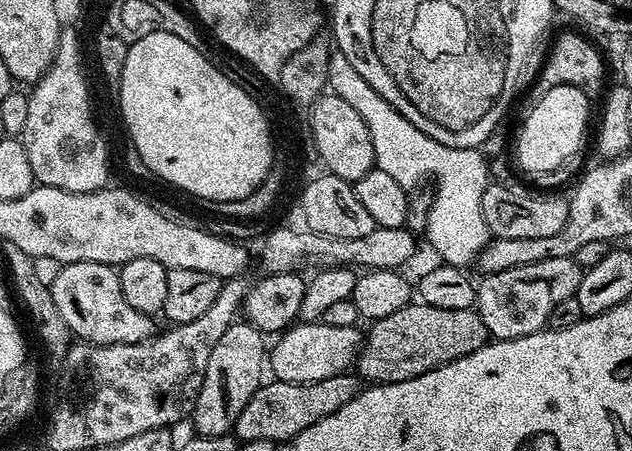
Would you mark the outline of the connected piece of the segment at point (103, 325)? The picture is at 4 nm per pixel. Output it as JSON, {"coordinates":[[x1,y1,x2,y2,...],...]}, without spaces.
{"coordinates":[[67,262,59,265,56,280,50,285,52,299,75,339,95,342,101,346,136,344,156,333,155,319,144,312,136,312,120,288,118,270,99,262]]}

